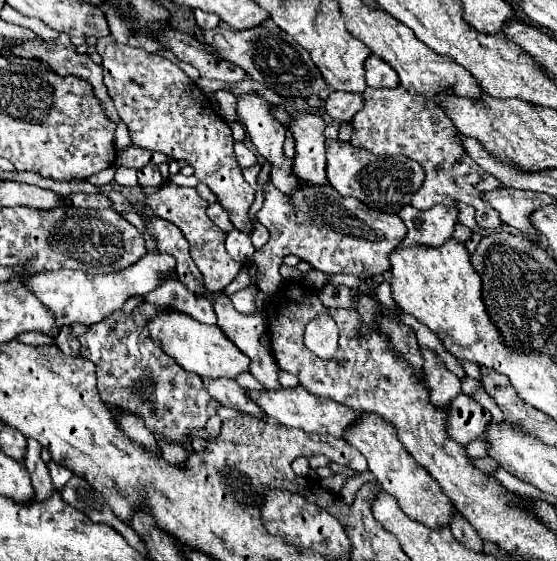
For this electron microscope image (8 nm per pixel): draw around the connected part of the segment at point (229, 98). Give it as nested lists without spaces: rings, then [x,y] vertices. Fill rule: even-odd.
[[[224,90],[218,92],[210,92],[210,98],[216,98],[220,102],[220,112],[226,118],[226,122],[234,122],[236,120],[236,96]]]

